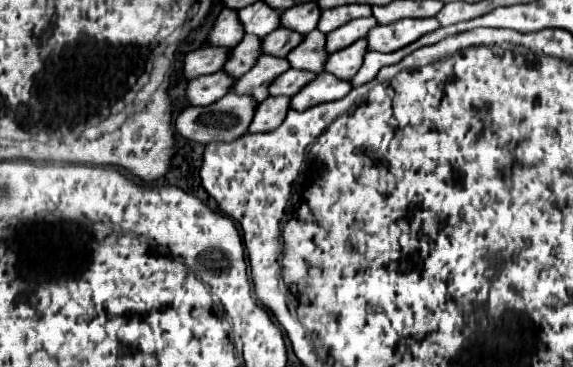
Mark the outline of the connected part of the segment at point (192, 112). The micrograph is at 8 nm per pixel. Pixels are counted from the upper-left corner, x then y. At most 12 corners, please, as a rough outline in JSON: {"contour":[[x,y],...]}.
{"contour":[[251,95],[189,107],[177,131],[191,141],[235,141],[255,115]]}

